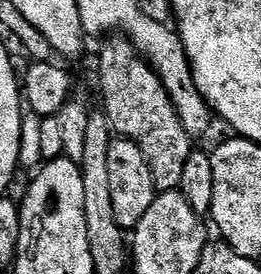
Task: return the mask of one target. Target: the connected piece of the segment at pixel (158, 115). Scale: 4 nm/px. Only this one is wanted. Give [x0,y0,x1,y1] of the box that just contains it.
[98,37,192,192]

